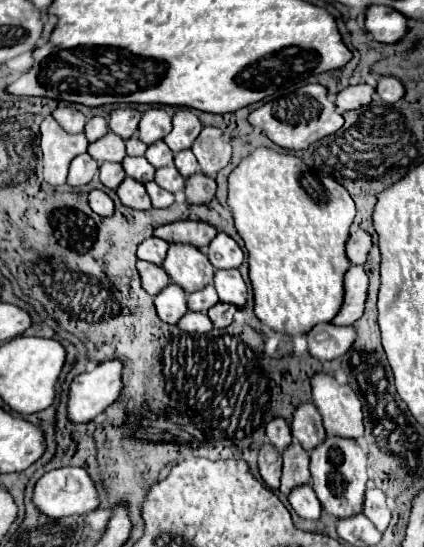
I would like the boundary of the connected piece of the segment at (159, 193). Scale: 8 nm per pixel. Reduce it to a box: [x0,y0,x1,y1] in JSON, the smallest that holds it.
[145,182,175,208]

